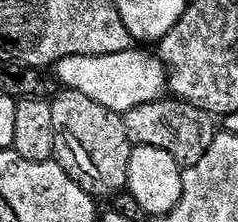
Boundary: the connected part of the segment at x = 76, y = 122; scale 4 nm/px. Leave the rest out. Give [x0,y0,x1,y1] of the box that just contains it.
[50,90,132,198]

